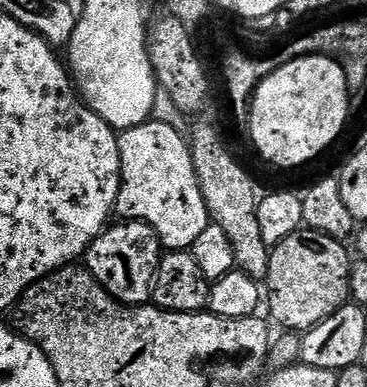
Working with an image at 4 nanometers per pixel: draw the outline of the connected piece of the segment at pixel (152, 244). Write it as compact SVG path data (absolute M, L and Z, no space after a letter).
M122 220L119 223L119 226L111 225L103 230L86 249L84 265L117 302L126 306L144 306L151 301L154 293L154 278L158 275L164 247L156 231L146 222Z

